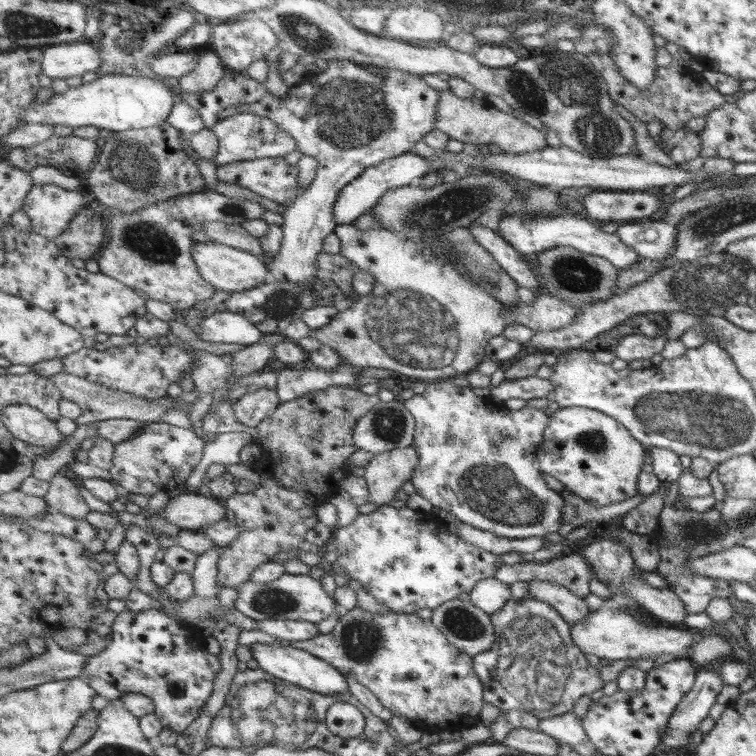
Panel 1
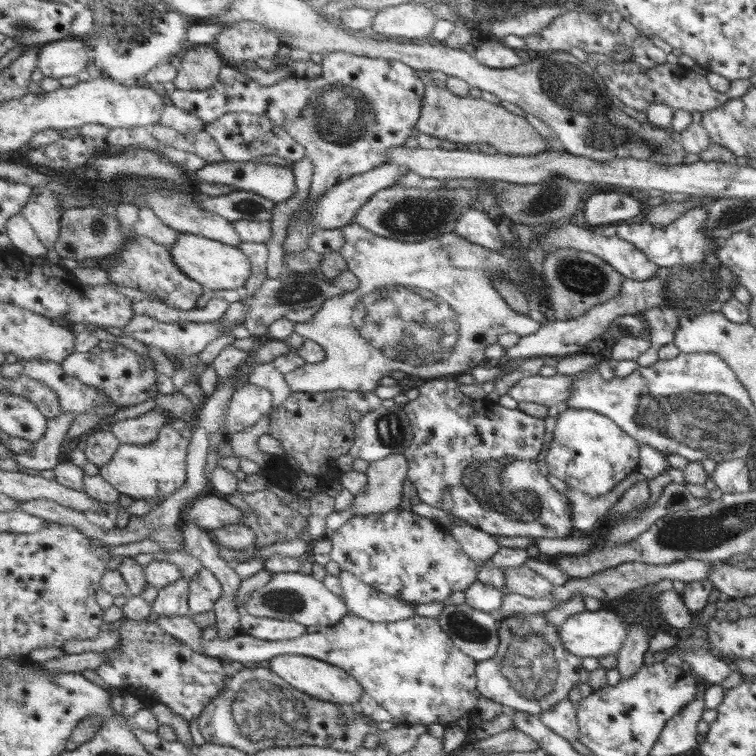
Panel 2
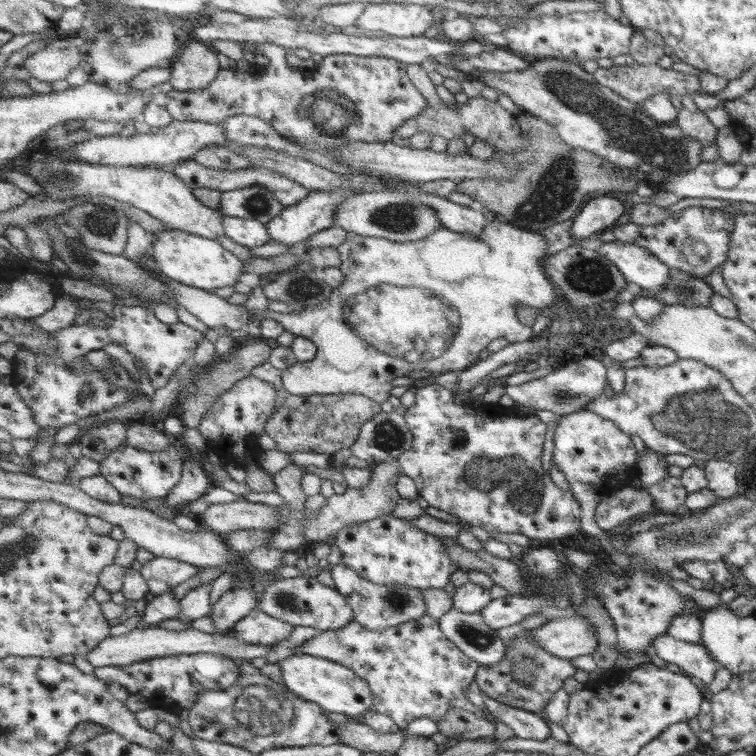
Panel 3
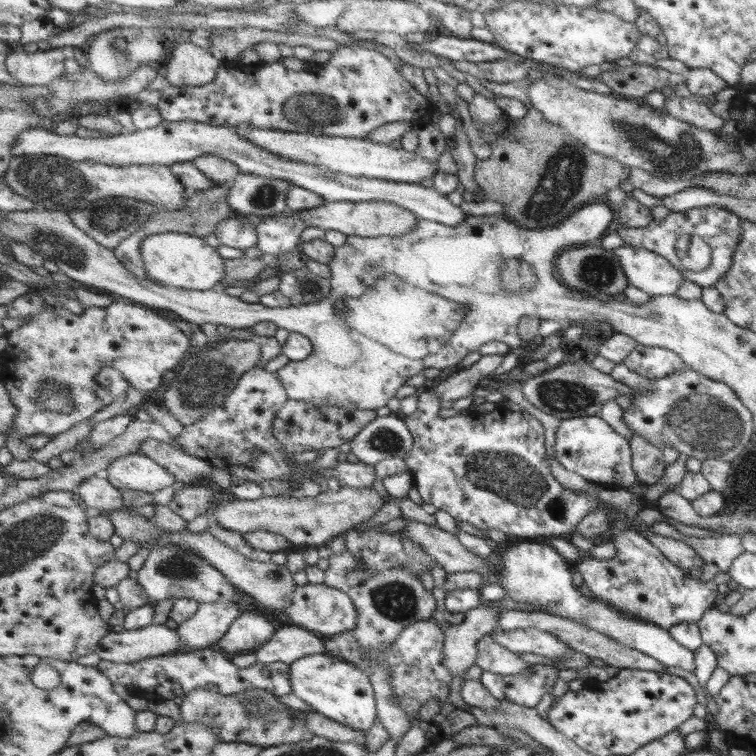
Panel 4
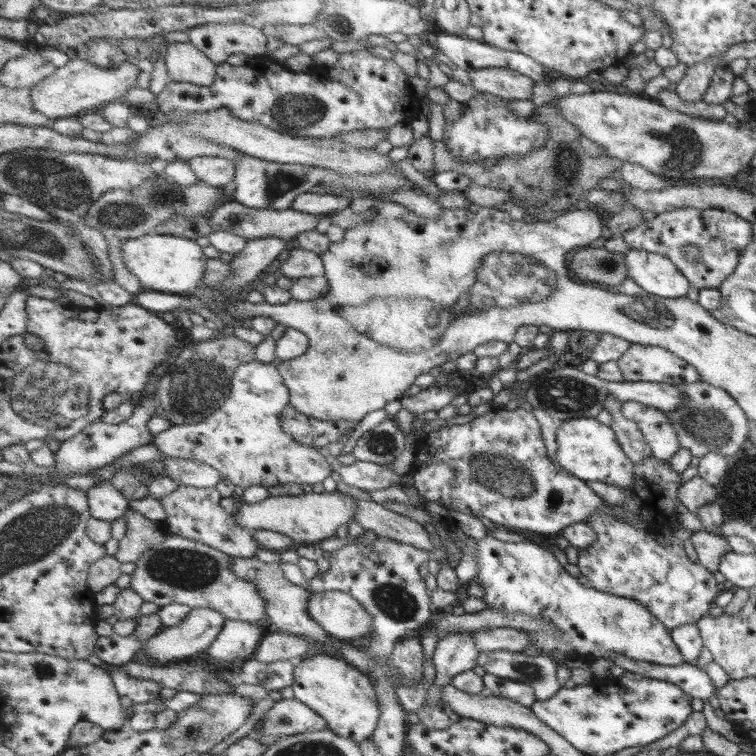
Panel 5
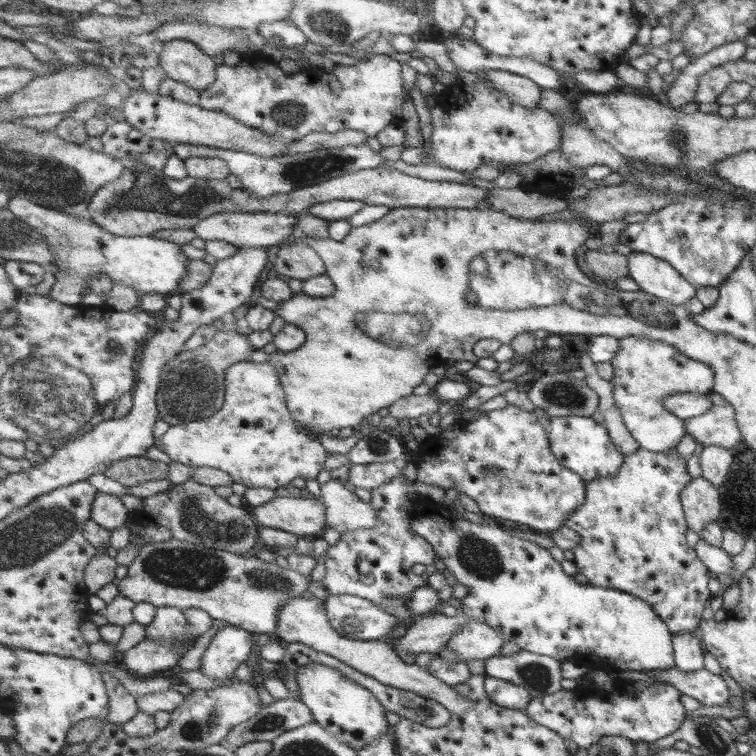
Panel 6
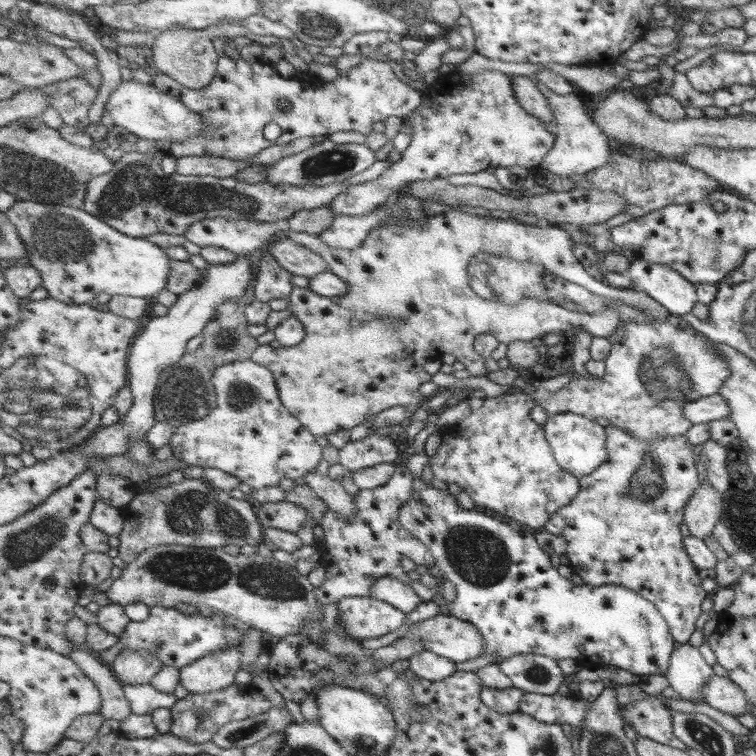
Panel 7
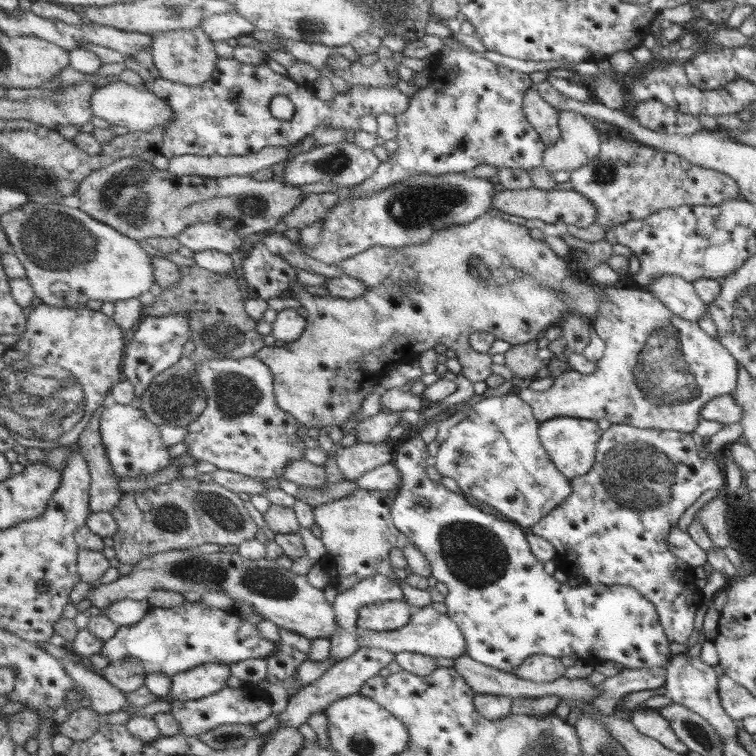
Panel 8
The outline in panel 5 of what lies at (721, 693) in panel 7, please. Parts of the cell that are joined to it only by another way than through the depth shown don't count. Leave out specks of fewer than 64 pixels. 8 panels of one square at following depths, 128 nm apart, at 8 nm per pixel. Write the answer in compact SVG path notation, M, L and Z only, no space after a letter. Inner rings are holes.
M618 657L613 660L615 665L621 667L623 671L642 675L644 678L662 679L663 681L673 683L679 686L692 698L699 700L714 701L717 687L711 683L711 680L705 675L705 672L699 670L694 665L683 663L679 666L660 666L647 662L630 660L626 657Z

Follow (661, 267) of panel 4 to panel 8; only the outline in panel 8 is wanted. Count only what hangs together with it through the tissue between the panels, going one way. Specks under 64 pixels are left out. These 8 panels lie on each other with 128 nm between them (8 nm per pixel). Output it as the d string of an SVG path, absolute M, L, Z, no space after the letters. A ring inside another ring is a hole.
M679 276L653 278L644 289L683 320L697 322L707 314L706 304L695 294L691 283Z

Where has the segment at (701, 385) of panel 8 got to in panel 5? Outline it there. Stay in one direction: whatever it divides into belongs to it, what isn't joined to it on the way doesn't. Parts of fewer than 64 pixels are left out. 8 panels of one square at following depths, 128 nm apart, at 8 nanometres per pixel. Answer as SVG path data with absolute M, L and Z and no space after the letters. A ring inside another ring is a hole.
M629 343L617 364L623 381L677 385L701 380L695 367L660 346ZM635 401L622 403L621 414L637 424L644 443L651 448L651 457L669 460L679 450L678 434L663 411Z

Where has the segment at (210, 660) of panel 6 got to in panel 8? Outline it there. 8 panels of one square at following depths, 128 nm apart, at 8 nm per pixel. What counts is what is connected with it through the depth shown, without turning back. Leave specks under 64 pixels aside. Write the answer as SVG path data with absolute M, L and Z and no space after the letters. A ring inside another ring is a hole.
M202 665L171 677L171 696L177 701L205 698L225 689L231 676L226 665Z

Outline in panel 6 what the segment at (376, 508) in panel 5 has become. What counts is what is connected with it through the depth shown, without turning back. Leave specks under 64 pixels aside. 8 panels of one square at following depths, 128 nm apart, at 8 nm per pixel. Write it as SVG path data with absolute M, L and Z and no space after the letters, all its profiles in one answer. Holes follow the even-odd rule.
M337 479L320 484L320 498L327 504L327 525L339 533L377 527L381 521L370 502L363 502Z

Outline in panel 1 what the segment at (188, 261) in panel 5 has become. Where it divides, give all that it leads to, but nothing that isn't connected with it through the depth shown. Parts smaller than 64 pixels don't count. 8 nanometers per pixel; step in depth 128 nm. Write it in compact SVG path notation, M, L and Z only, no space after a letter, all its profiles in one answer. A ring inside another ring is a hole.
M195 241L190 246L194 248L194 262L197 263L199 272L207 282L211 282L220 291L226 291L229 294L243 292L263 285L272 279L269 271L266 270L266 264L257 255L245 250L238 250L237 247L215 241Z

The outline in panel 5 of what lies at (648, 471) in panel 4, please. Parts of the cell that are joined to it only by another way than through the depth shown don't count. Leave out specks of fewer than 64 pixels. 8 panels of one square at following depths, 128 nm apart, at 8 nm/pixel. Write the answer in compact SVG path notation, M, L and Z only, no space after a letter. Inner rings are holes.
M613 393L604 405L604 410L612 416L612 428L618 436L619 446L632 463L641 463L643 459L651 457L651 448L644 443L641 431L632 420L626 419L621 414L622 403Z

